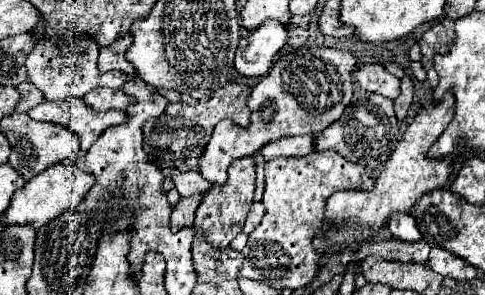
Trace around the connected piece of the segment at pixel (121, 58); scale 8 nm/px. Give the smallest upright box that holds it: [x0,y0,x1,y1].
[99,39,135,75]

